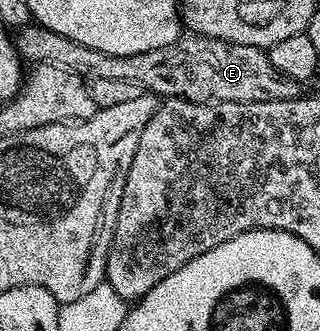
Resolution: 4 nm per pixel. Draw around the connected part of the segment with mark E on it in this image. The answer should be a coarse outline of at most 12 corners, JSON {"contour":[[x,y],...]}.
{"contour":[[31,22],[31,65],[162,98],[291,100],[299,81],[269,51],[197,34],[113,56]]}

